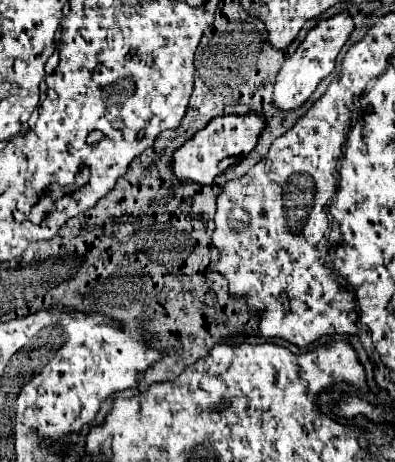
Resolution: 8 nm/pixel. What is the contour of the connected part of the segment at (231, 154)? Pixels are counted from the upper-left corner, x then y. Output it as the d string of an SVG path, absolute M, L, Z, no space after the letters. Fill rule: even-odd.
M246 113L246 115L230 115L230 117L216 117L212 119L202 131L198 131L190 141L182 145L174 153L174 163L172 171L180 181L192 181L200 185L212 185L214 177L218 177L224 169L230 165L238 163L242 155L246 157L254 147L260 137L260 133L266 127L266 119L260 113Z

